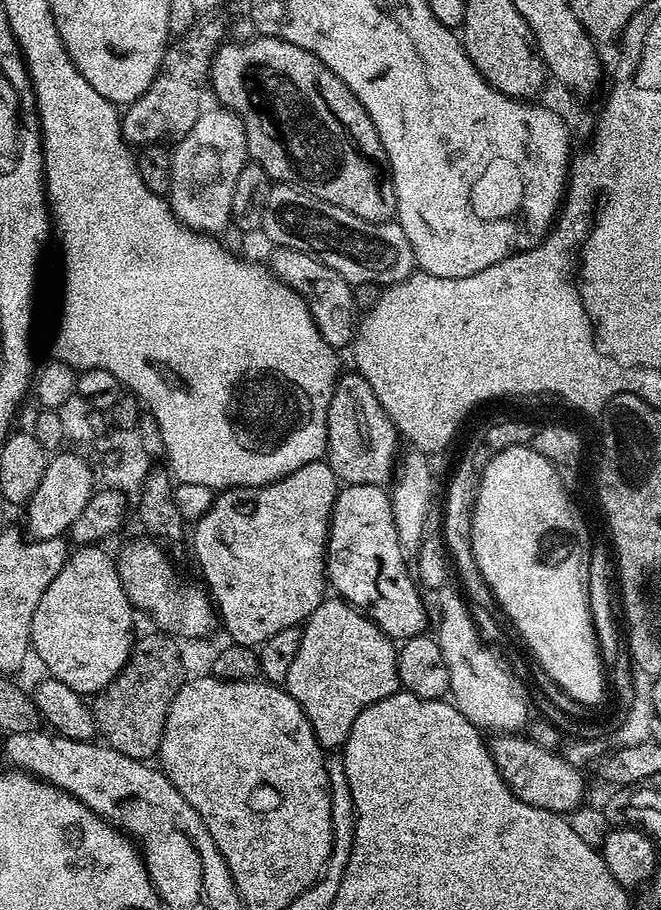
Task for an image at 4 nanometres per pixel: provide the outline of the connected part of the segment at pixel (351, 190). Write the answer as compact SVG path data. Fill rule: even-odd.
M257 35L256 40L248 40L245 44L231 44L225 42L216 50L216 56L212 60L210 73L210 92L217 96L219 103L233 112L242 122L246 142L248 143L248 155L262 170L266 170L269 180L282 184L290 184L302 192L308 192L311 196L317 196L320 200L330 202L334 206L342 206L342 210L350 210L358 218L375 224L387 224L396 214L396 191L392 181L392 170L388 167L388 155L380 141L378 130L374 122L370 122L370 114L358 102L358 98L328 67L314 54L302 50L302 46L294 46L285 40Z

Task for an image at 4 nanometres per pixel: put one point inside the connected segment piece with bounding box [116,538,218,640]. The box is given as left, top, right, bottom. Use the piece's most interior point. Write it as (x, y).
(150, 581)

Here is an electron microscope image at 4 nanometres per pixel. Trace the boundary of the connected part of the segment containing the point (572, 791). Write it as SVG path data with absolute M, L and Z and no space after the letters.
M496 734L491 738L490 751L494 766L508 783L509 790L522 798L522 802L561 814L573 812L585 803L585 773L572 766L559 751L546 750L520 734Z

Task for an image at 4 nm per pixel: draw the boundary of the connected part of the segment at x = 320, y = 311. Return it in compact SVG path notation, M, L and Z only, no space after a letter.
M276 248L270 256L270 271L276 279L282 281L287 288L293 288L308 303L308 309L322 338L326 338L331 348L343 350L351 345L354 339L353 285L318 258L302 254L302 250L293 248Z

